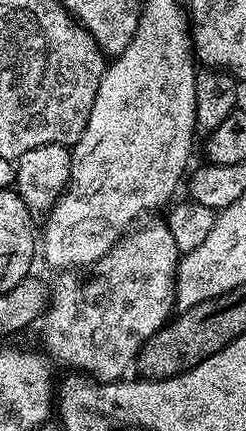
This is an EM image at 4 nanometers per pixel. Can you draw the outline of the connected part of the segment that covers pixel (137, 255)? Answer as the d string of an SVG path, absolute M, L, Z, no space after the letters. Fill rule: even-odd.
M166 222L146 223L124 235L104 259L94 264L95 275L87 280L64 274L63 280L50 292L49 306L41 320L44 349L57 362L76 367L76 372L101 383L122 380L128 374L127 366L136 362L144 343L169 322L175 311L175 274L181 252Z

